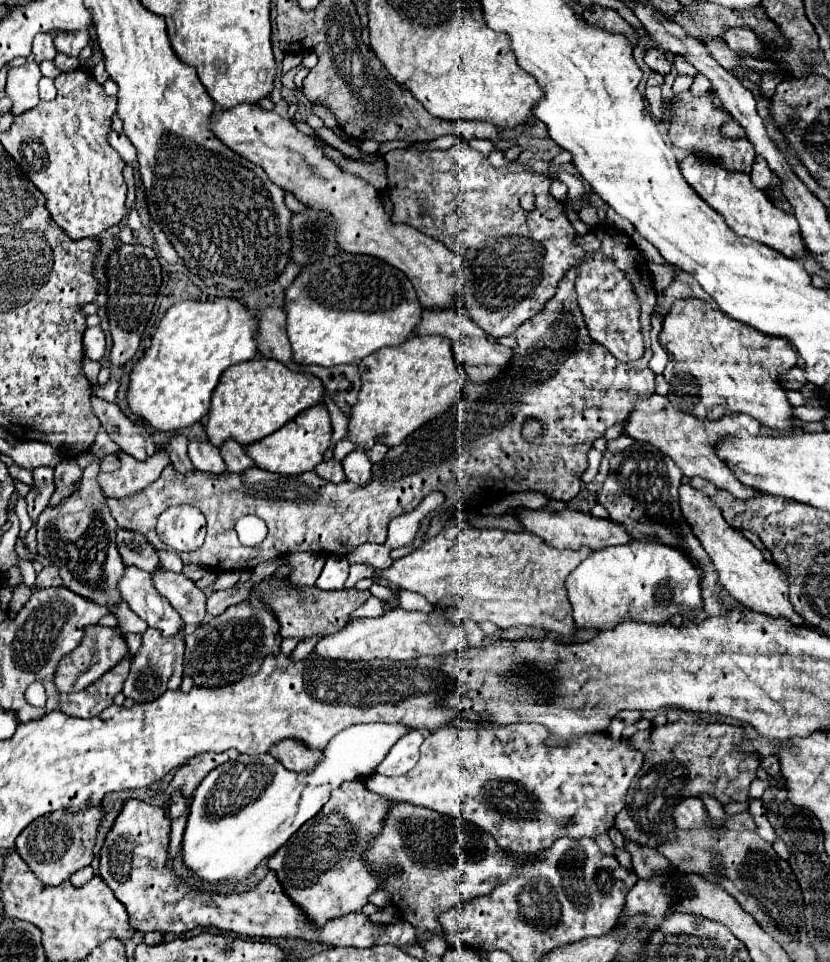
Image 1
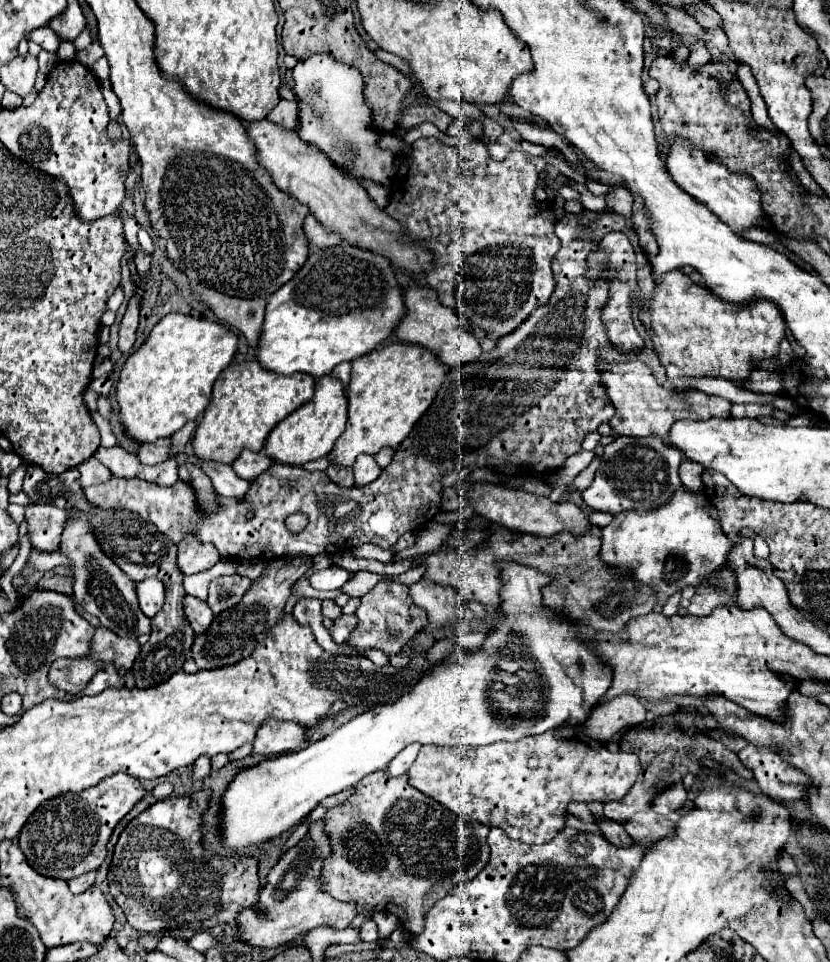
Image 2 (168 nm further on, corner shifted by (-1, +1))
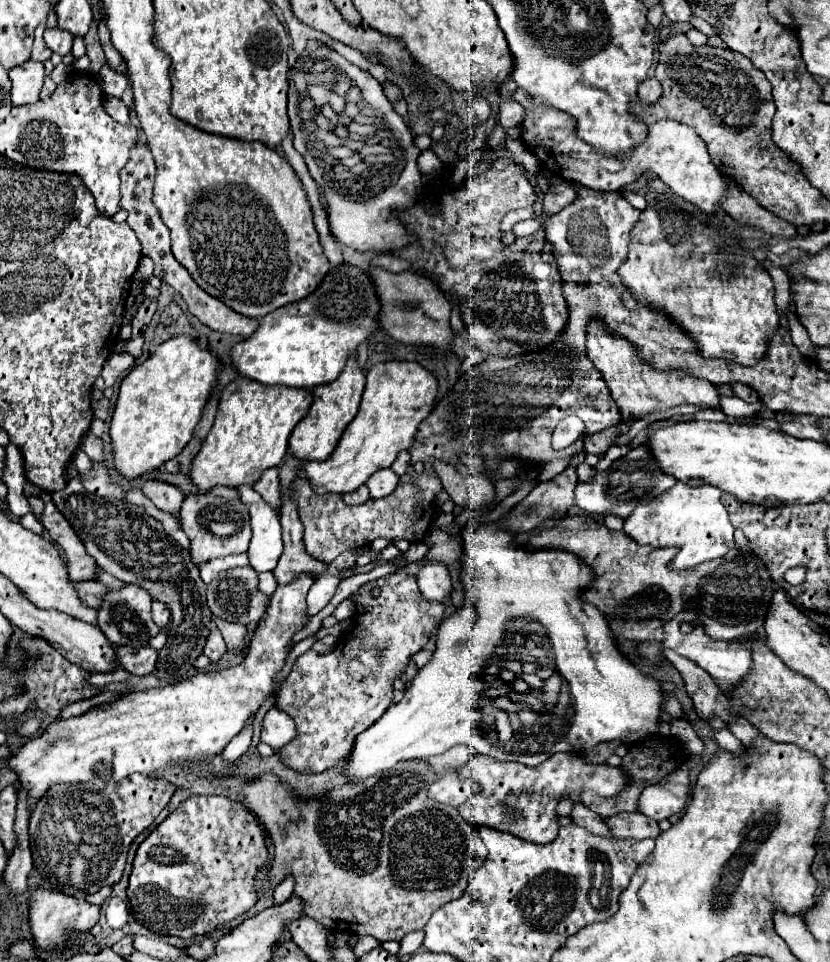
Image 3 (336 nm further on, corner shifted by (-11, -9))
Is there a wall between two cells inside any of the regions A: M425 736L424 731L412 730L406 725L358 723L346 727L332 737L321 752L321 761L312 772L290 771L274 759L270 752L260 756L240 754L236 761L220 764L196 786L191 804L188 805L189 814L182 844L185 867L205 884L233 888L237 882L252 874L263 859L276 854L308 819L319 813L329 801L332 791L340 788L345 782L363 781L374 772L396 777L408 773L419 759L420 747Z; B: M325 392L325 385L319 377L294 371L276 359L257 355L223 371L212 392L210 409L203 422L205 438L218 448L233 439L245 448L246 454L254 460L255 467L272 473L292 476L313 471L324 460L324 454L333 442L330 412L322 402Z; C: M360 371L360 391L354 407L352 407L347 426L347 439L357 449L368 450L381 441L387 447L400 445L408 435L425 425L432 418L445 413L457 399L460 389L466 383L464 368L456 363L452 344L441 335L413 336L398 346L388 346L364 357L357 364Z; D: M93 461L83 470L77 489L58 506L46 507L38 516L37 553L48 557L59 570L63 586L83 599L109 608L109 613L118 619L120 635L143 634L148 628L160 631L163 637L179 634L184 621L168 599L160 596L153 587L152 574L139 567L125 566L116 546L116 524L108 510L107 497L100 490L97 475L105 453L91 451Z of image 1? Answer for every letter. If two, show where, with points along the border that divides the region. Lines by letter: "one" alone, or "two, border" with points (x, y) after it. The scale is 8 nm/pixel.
A: two, border (412, 731), (404, 734), (391, 747), (375, 768), (376, 771)
B: two, border (321, 401), (298, 412), (282, 426), (251, 442), (245, 448)
C: one
D: two, border (125, 566), (118, 582), (119, 593), (149, 627)

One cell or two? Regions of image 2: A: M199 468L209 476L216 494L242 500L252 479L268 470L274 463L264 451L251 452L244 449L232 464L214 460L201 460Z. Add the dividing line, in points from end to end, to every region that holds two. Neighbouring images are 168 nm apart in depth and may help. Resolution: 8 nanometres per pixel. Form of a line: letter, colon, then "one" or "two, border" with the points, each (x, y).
A: two, border (231, 464), (230, 466), (239, 476), (250, 482)

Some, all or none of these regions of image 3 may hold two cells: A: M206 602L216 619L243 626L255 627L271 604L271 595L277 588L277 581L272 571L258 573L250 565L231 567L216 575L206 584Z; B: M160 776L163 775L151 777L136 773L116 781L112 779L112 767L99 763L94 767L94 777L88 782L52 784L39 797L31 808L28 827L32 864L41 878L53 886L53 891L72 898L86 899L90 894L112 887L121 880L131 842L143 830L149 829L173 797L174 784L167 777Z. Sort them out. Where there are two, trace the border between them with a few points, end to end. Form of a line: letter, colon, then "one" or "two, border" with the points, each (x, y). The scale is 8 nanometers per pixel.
A: two, border (258, 573), (257, 586), (269, 596)
B: one

